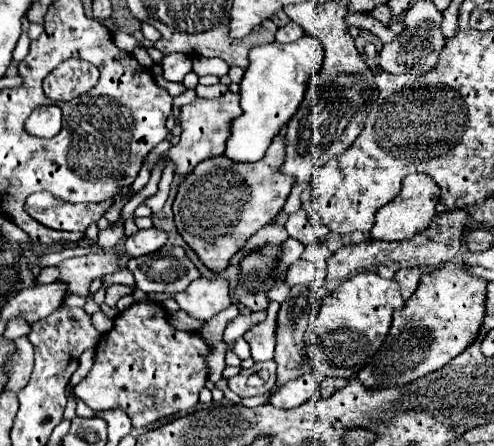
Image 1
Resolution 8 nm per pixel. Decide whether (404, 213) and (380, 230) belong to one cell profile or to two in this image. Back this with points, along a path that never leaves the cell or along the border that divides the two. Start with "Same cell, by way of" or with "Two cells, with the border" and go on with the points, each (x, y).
Same cell, by way of (392, 222)

